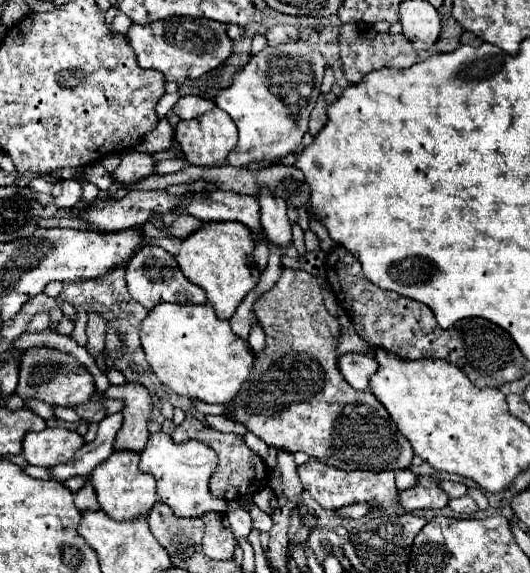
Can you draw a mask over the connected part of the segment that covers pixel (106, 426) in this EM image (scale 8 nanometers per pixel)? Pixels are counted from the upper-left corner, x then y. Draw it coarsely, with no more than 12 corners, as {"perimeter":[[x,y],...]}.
{"perimeter":[[123,413],[99,423],[93,443],[85,443],[71,463],[51,469],[55,481],[91,475],[109,453]]}

